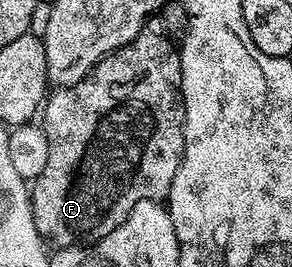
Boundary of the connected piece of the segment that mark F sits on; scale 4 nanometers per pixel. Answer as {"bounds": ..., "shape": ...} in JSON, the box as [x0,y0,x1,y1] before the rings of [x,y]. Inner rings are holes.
{"bounds":[30,30,184,249],"shape":[[[145,30],[137,34],[134,39],[131,40],[126,46],[122,46],[117,52],[112,52],[108,56],[104,56],[95,66],[91,72],[86,74],[86,78],[82,78],[76,84],[71,84],[69,88],[56,88],[55,90],[47,93],[46,99],[42,105],[42,127],[46,134],[46,142],[50,146],[50,154],[46,158],[46,170],[42,170],[42,174],[31,185],[30,199],[32,202],[32,213],[34,214],[34,226],[38,226],[38,234],[49,245],[55,246],[57,249],[70,248],[79,245],[81,242],[91,242],[93,240],[101,240],[106,238],[106,234],[110,234],[110,230],[114,230],[114,226],[121,224],[126,217],[130,214],[130,210],[134,210],[134,206],[138,206],[140,200],[158,200],[161,202],[167,201],[168,191],[170,190],[170,182],[174,182],[174,174],[178,170],[178,166],[182,162],[184,157],[184,95],[180,87],[182,86],[182,70],[180,69],[180,53],[177,45],[173,43],[171,39],[163,31],[157,30],[157,32],[151,32],[151,30]]]}

